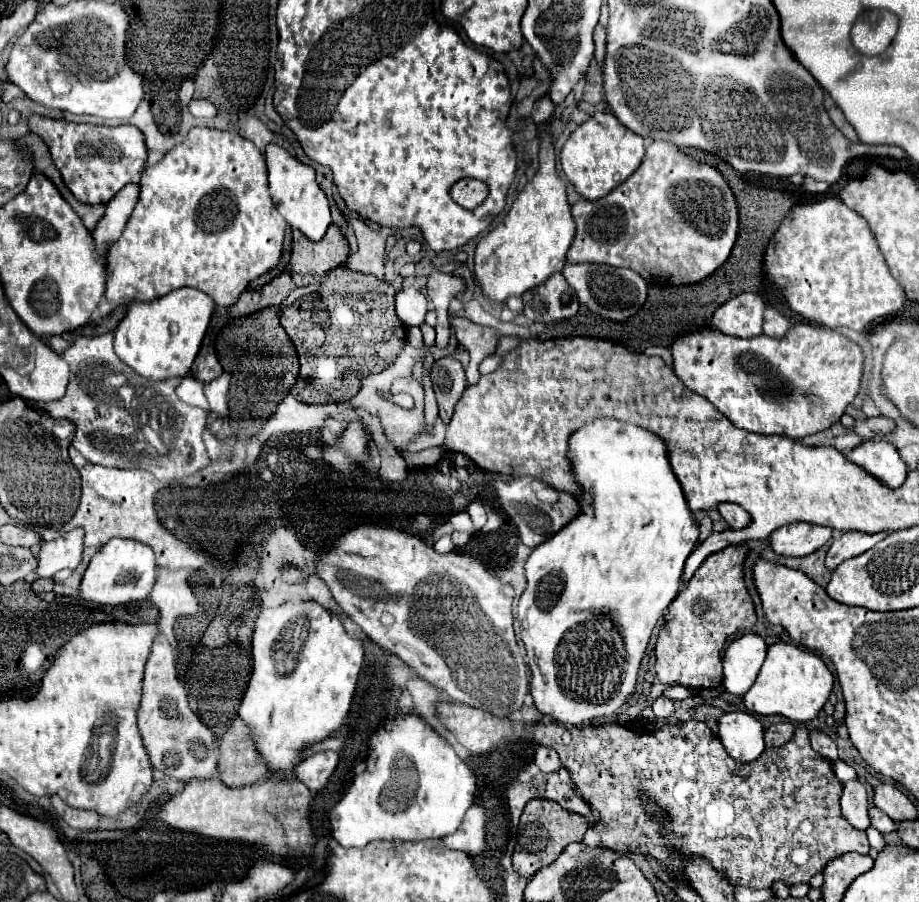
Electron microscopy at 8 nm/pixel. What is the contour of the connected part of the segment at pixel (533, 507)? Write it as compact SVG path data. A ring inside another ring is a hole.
M516 477L510 481L496 481L496 493L498 493L498 501L502 505L502 509L508 513L510 521L518 527L520 531L520 539L524 545L528 545L530 549L538 547L540 543L548 541L552 535L556 535L556 531L560 531L566 523L570 523L576 515L578 515L578 501L566 493L558 493L556 489L550 487L534 477ZM544 493L552 495L550 499L544 497Z

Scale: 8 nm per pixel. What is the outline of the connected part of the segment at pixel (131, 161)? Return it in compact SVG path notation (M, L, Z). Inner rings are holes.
M30 115L28 127L30 133L38 135L48 145L52 161L62 173L66 187L82 203L108 203L124 185L140 181L146 165L146 143L142 131L134 125L78 125L64 119Z

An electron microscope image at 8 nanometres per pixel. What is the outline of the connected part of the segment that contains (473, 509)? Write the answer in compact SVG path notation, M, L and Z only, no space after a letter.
M474 499L470 505L468 505L468 513L474 521L474 529L480 529L484 523L486 523L486 509L482 505L480 499Z

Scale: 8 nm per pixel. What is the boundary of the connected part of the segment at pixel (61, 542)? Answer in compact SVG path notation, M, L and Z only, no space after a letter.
M72 529L54 541L42 541L38 553L38 577L52 577L60 569L76 569L82 559L84 531Z

